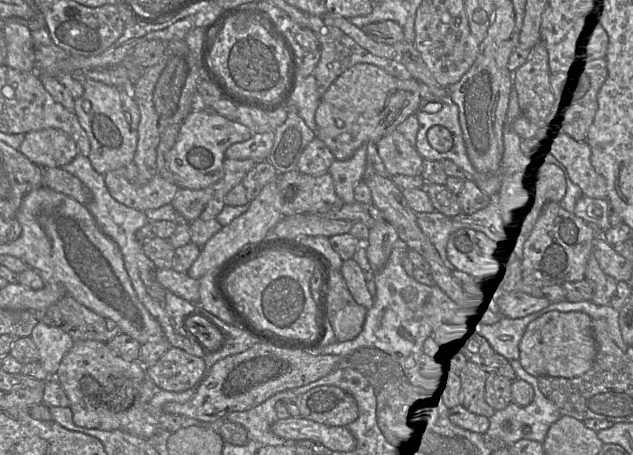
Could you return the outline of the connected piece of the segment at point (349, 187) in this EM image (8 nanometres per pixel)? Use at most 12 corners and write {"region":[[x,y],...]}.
{"region":[[367,146],[329,167],[337,195],[352,204],[366,169]]}

